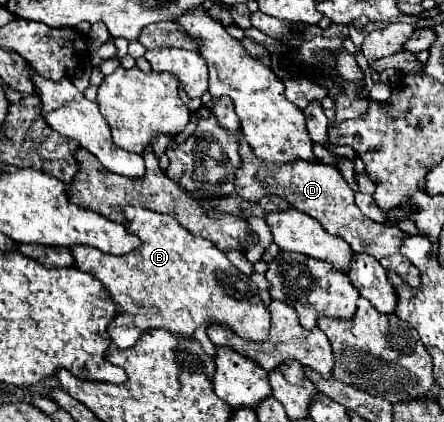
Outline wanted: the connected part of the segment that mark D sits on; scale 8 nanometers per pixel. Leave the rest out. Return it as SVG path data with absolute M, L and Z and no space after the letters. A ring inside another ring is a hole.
M228 97L212 99L212 113L222 129L236 135L238 139L238 153L240 153L240 167L236 171L236 193L248 201L260 201L264 195L276 193L282 199L286 199L292 207L300 209L302 213L318 219L322 227L328 233L334 233L342 237L356 253L366 253L376 257L384 269L396 271L408 285L418 285L420 273L418 269L400 253L400 243L404 239L404 233L394 225L376 223L360 213L360 209L354 203L354 191L350 191L348 183L340 175L340 171L326 163L310 163L310 161L294 161L292 165L268 165L268 161L260 161L252 153L252 147L244 141L240 131L240 121L232 109L232 101Z

